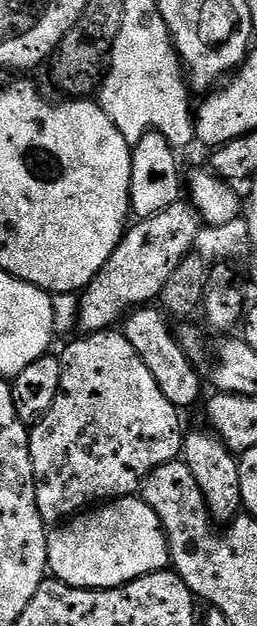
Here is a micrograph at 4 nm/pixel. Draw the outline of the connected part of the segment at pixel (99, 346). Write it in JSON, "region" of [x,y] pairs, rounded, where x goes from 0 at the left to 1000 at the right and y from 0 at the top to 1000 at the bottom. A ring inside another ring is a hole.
{"region":[[[463,527],[362,529],[331,534],[327,542],[296,542],[249,562],[230,562],[241,609],[226,621],[226,634],[210,634],[210,647],[195,647],[195,660],[121,684],[109,703],[117,704],[117,730],[132,736],[132,762],[140,764],[140,799],[148,813],[163,819],[175,837],[230,839],[280,827],[284,823],[385,805],[393,800],[440,797],[494,797],[525,792],[560,776],[560,767],[607,746],[638,740],[681,740],[704,732],[716,717],[720,684],[700,684],[704,658],[661,641],[646,641],[630,621],[615,621],[615,609],[568,589],[568,577],[537,570],[537,558],[490,545],[490,538]]]}

